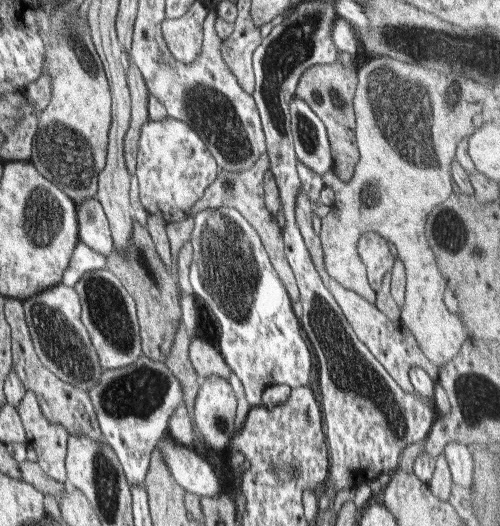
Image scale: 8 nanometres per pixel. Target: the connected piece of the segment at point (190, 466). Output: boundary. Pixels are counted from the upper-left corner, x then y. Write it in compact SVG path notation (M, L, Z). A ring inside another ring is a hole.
M166 434L157 442L162 458L174 480L186 491L199 497L211 497L223 492L211 464L191 447Z

